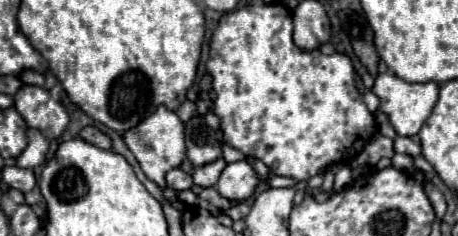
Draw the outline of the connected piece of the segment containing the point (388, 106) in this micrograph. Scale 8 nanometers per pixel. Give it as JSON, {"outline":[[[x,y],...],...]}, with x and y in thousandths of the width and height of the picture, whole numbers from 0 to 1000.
{"outline":[[[852,301],[830,309],[821,326],[821,343],[812,360],[812,394],[821,394],[830,411],[830,470],[847,487],[847,513],[865,547],[865,564],[891,572],[891,581],[900,581],[917,555],[917,538],[926,530],[943,453],[956,428],[956,360],[952,352],[891,352]]]}

